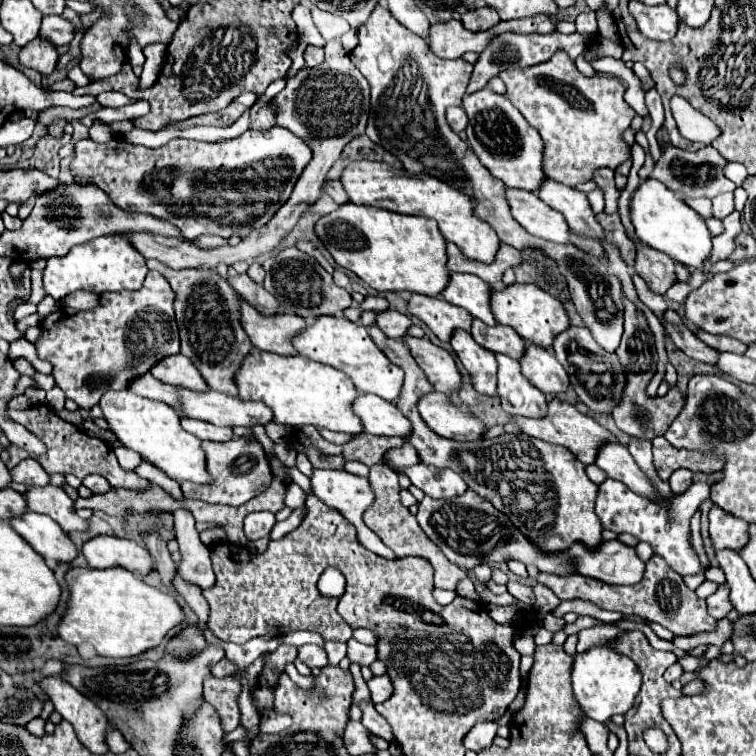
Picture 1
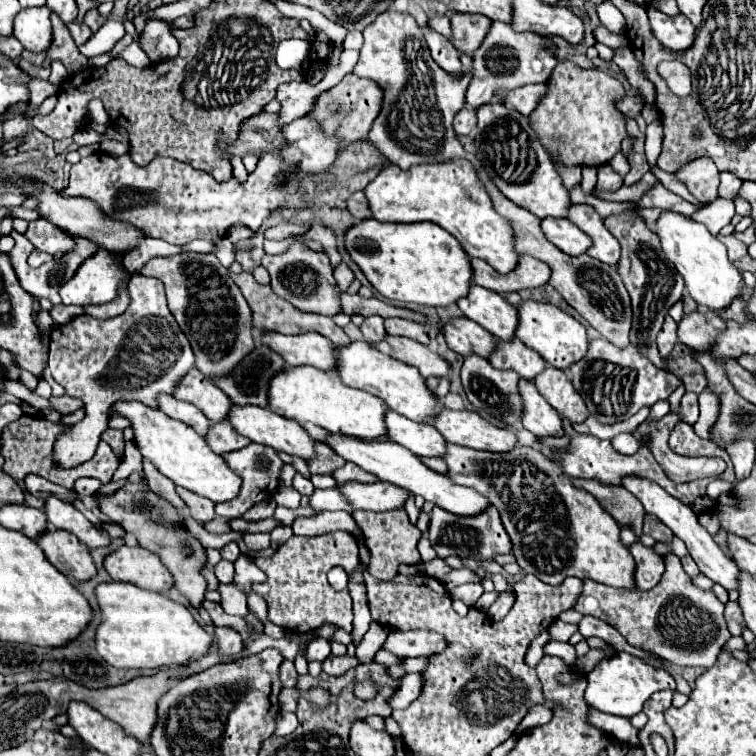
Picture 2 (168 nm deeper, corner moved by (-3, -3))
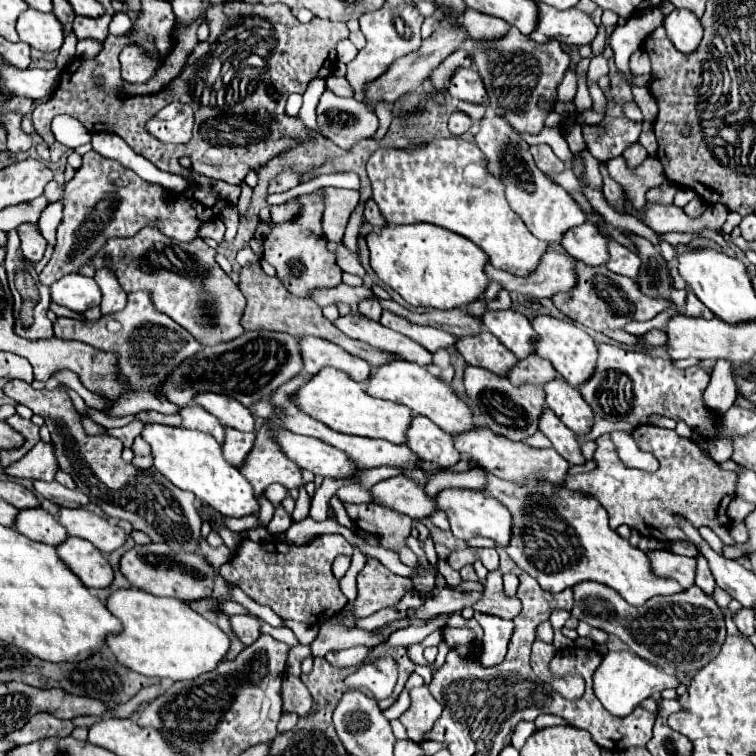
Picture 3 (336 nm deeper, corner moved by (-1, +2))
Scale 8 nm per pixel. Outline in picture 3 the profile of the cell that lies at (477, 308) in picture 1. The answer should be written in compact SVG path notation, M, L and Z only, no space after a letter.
M485 311L483 325L511 351L517 359L525 359L535 353L537 333L533 331L529 319L515 311Z

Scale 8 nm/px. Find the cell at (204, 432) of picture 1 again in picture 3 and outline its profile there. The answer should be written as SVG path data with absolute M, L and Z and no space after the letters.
M227 427L223 455L231 465L241 467L249 455L249 451L253 449L253 443L255 443L255 433L243 433L243 431Z

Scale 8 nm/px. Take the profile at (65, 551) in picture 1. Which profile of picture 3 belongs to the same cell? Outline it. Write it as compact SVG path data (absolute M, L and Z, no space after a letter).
M69 537L65 545L57 547L59 557L65 565L83 581L85 587L105 589L113 581L113 567L107 561L107 555L93 547L89 541L79 537Z

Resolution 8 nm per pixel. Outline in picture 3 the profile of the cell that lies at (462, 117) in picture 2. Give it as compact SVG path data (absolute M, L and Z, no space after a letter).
M455 111L455 113L449 117L449 131L451 131L453 135L463 135L463 133L469 131L471 123L473 123L473 121L471 121L465 113Z

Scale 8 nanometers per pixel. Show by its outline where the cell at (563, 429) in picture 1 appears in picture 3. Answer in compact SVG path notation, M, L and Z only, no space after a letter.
M641 425L633 433L633 439L639 449L653 453L659 459L659 471L645 473L639 469L627 467L615 449L615 443L609 435L597 439L595 461L597 469L585 475L569 475L565 479L565 487L569 491L581 491L585 495L595 497L605 511L609 513L611 529L619 525L629 525L639 531L643 537L659 537L659 541L689 541L683 529L677 525L677 515L685 517L695 529L711 527L723 545L735 545L729 535L729 515L725 513L725 523L719 519L721 501L729 501L737 491L737 475L731 471L723 471L717 467L713 459L709 459L693 441L679 437L671 429L661 429L653 425Z

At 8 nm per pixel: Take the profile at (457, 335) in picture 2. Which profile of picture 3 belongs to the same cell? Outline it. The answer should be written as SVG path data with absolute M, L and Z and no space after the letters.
M483 331L477 337L461 337L455 349L463 355L463 359L473 367L483 367L499 377L507 377L509 371L517 365L517 357L497 341L489 331Z

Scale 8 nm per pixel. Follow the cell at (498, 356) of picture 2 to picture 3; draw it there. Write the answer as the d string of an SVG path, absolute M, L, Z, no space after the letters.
M535 353L533 357L527 357L527 361L519 361L517 369L509 373L509 381L519 387L525 383L545 385L547 381L553 381L555 377L557 377L557 371L553 369L553 365L549 365L549 361L543 361Z

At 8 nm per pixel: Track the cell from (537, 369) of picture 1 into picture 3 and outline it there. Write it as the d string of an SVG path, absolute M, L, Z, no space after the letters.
M561 377L549 381L545 385L547 393L547 405L549 409L577 435L587 435L593 427L593 409L585 403L581 393L573 389L567 381L561 381Z

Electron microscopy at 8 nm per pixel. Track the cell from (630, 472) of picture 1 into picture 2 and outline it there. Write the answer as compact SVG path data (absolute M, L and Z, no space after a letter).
M635 474L623 476L623 486L625 486L631 494L635 494L635 496L641 500L641 504L645 506L645 512L647 512L647 514L657 516L665 526L671 528L671 532L673 532L677 538L681 538L681 540L687 544L689 554L693 556L693 560L697 562L697 566L701 568L701 572L703 572L705 576L709 576L713 582L721 584L721 586L727 588L727 590L737 590L737 574L739 574L739 568L735 566L735 562L733 562L731 558L727 558L727 556L721 552L721 548L719 548L717 542L711 538L711 534L697 522L697 516L695 516L695 512L693 512L689 506L685 506L679 498L671 496L669 492L665 492L657 482L649 480L649 478L643 478L643 476L635 476Z

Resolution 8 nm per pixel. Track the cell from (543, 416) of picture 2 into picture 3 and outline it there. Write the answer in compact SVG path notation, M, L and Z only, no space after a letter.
M545 409L539 421L539 431L551 441L553 449L569 461L569 465L583 465L585 457L581 455L581 447L571 429L567 429L551 409Z

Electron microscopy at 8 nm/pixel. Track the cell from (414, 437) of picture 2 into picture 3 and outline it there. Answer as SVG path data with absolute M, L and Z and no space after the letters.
M421 415L413 417L413 425L407 433L407 445L417 457L441 467L451 467L459 461L459 451L453 445L453 437Z

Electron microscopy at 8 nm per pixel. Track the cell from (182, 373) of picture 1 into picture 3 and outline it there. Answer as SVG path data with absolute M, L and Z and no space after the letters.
M201 393L195 397L195 403L213 413L217 419L223 421L225 427L241 429L241 431L255 431L255 419L251 411L241 405L239 401L233 401L233 397L217 395L217 393Z

